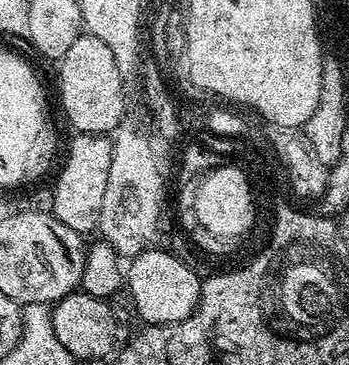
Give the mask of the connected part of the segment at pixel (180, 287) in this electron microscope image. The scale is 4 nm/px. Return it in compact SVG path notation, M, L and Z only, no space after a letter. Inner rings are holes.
M149 248L134 256L126 268L126 288L130 290L134 306L145 325L175 324L194 313L202 293L201 277L178 257Z

